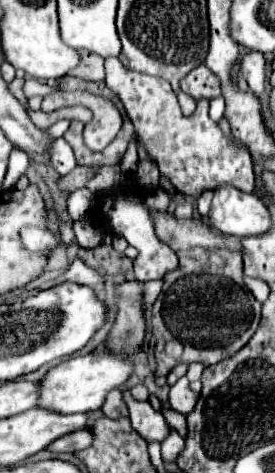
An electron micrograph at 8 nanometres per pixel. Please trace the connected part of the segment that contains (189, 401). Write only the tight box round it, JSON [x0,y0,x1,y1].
[170,378,198,414]

